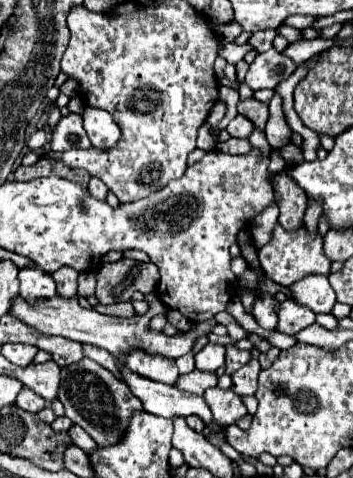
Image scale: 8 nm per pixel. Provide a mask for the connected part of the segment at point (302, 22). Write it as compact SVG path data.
M290 16L284 24L294 26L294 28L298 28L298 30L304 30L304 28L308 28L308 26L314 24L314 16Z

